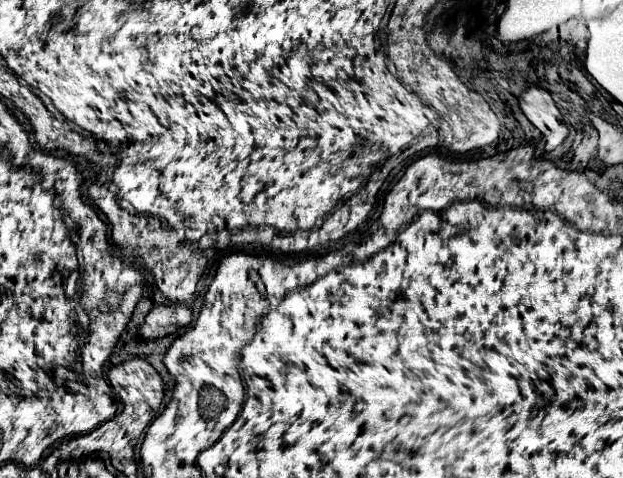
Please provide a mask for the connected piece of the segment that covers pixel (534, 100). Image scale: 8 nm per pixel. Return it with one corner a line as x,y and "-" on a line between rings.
529,87
519,95
519,107
525,117
543,133
545,151
553,151
567,137
569,129
551,95
541,87

